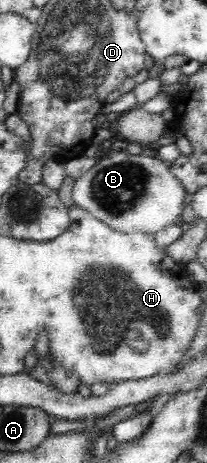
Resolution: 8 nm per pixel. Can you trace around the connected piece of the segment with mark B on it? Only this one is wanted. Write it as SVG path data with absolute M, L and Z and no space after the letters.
M128 149L119 151L107 158L98 160L97 164L90 168L82 177L79 177L74 180L73 183L73 201L75 201L75 205L82 210L87 211L89 215L95 217L95 219L99 221L103 221L105 225L109 226L109 228L113 229L115 232L123 232L123 233L132 233L132 232L141 232L146 235L154 236L159 232L159 230L165 230L168 226L177 225L178 222L184 224L183 222L183 214L185 208L187 208L187 199L189 194L183 189L182 184L173 176L173 173L170 171L170 167L168 164L159 160L158 157L150 158L143 155L131 155L131 152L128 153Z

